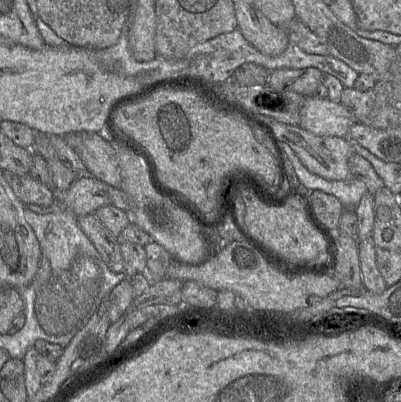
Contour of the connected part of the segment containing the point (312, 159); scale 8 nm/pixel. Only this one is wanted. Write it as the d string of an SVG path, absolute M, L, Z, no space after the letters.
M260 116L267 122L274 134L283 144L287 144L295 152L301 163L313 174L326 180L343 181L352 175L348 166L348 159L355 153L352 143L347 138L337 136L323 136L314 134L300 126L292 126L278 122L273 118Z

